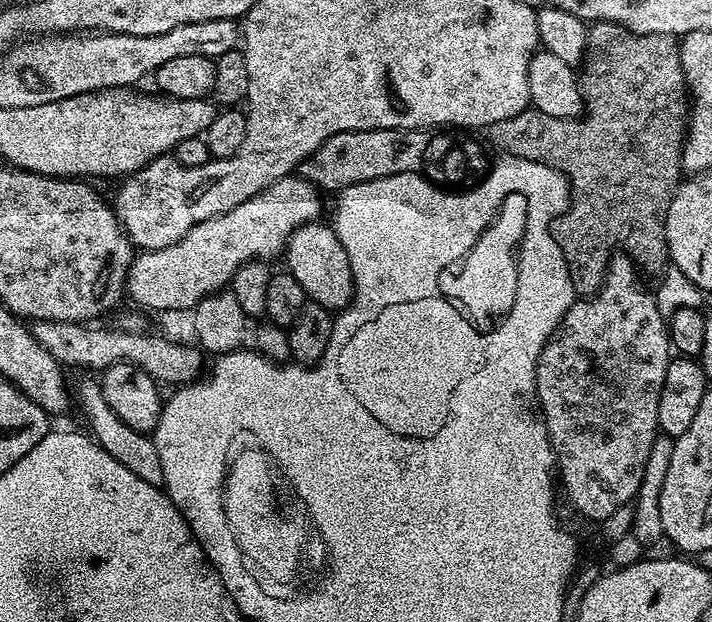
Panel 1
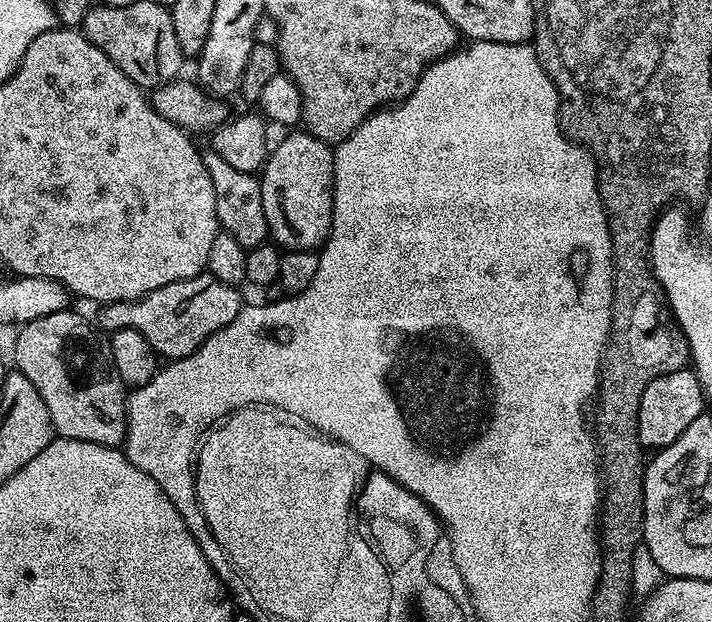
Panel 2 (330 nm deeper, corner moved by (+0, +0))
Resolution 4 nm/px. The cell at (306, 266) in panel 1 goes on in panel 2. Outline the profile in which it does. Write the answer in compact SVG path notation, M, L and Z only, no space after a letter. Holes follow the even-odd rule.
M292 130L280 145L269 151L258 179L262 186L262 206L266 210L266 222L271 239L281 249L316 250L328 239L332 229L334 210L334 148L333 145L314 138L306 130Z

